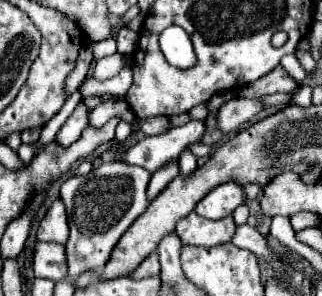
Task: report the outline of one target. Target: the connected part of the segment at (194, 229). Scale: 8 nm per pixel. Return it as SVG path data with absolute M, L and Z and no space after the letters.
M190 213L188 217L178 221L176 235L182 239L182 243L214 247L230 241L234 235L234 229L236 229L236 223L232 215L218 221L208 221L196 213Z

